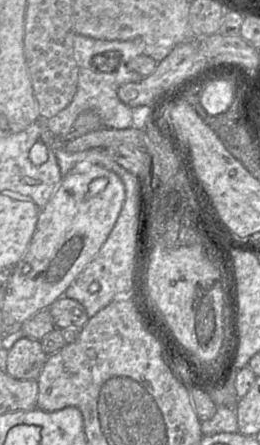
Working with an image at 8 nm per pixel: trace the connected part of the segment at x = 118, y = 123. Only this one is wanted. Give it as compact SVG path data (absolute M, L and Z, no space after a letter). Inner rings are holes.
M75 35L74 38L74 54L78 64L78 82L76 92L70 104L61 110L54 117L46 120L46 127L54 137L66 135L77 119L78 115L85 110L93 110L103 120L105 127L113 127L118 129L127 129L132 127L132 109L124 104L118 97L118 88L130 82L139 82L143 77L141 74L129 68L129 62L134 58L145 55L153 58L157 63L166 58L173 47L163 47L156 44L147 44L141 38L127 41L112 41L104 39L94 39L89 36Z

